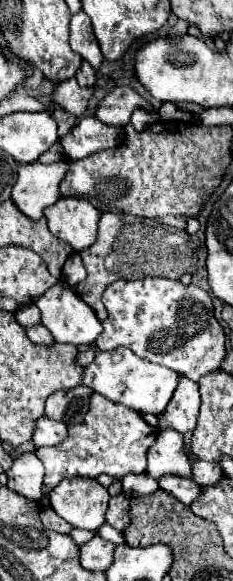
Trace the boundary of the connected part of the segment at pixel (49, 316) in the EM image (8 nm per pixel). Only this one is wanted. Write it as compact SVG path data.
M62 280L44 292L36 300L36 306L42 312L42 324L50 330L50 334L54 336L56 342L74 344L74 346L92 344L92 342L96 342L98 334L102 332L102 322L96 318L94 310L86 302L82 302L82 298L78 298Z

